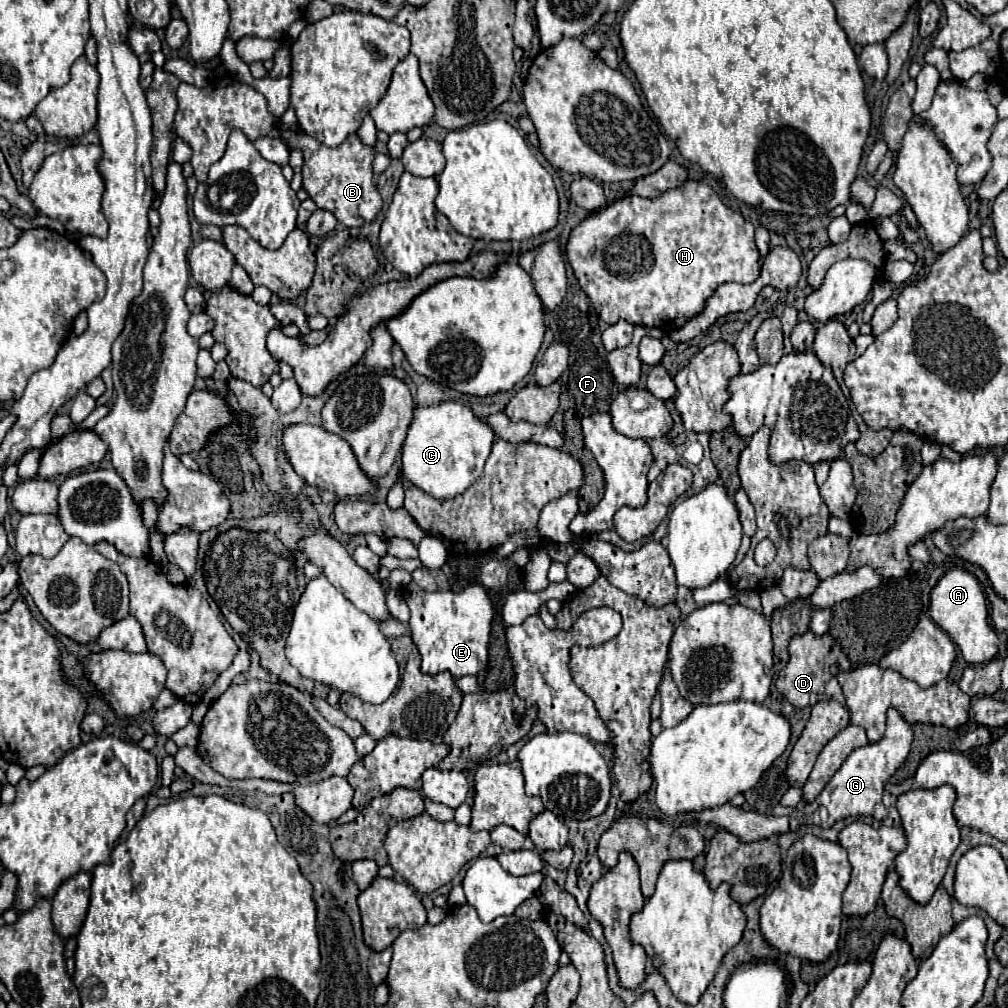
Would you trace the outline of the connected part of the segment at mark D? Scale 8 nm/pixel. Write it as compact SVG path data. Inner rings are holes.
M812 632L794 636L788 646L788 652L790 652L790 662L778 674L778 680L776 680L776 690L784 696L784 700L788 700L794 708L814 706L816 702L824 702L824 700L838 700L840 704L844 704L840 684L830 674L830 666L838 664L838 668L846 672L846 670L850 670L850 662L846 660L840 646L828 634L820 636L820 638L814 636Z

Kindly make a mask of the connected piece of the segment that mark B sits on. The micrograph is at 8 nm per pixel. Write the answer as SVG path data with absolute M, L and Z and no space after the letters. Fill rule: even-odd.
M280 128L280 138L290 150L300 148L304 152L302 186L308 190L310 198L318 204L318 208L334 212L338 222L346 228L356 228L376 218L376 214L382 208L382 198L376 190L372 172L374 148L362 144L362 140L356 134L350 134L336 148L324 146L318 140L314 140L314 136L308 136L304 132L290 132L282 128Z

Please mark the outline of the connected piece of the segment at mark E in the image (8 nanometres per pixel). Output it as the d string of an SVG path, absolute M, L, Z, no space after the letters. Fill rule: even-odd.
M410 582L402 590L402 598L408 604L412 618L412 642L422 656L422 672L438 674L450 672L454 678L476 676L488 664L488 640L490 624L494 616L492 602L480 584L468 586L462 592L426 592Z

